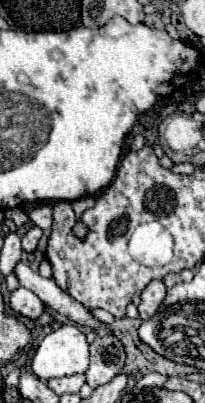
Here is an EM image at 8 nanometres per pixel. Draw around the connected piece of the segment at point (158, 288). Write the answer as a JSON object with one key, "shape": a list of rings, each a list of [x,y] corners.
{"shape":[[[152,281],[144,291],[142,291],[142,303],[138,305],[140,311],[140,319],[148,321],[152,317],[152,313],[156,313],[156,309],[160,307],[160,301],[164,301],[164,293],[166,293],[166,285],[164,281]]]}

